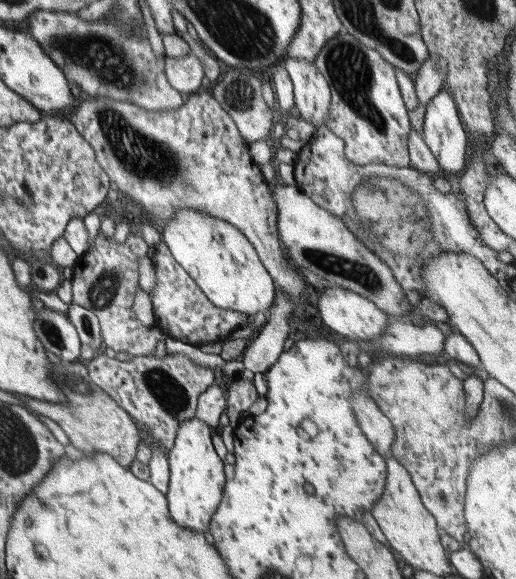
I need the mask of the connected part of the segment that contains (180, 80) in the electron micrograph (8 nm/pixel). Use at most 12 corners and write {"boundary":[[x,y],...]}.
{"boundary":[[190,51],[168,57],[165,74],[180,93],[196,93],[205,71]]}

